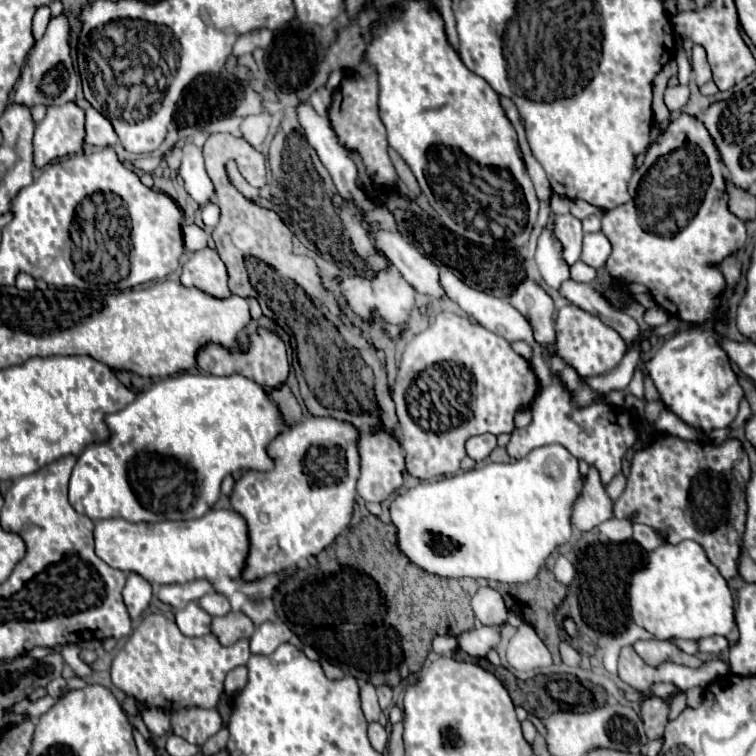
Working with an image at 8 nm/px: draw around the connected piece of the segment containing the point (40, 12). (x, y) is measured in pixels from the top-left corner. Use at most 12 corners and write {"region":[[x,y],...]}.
{"region":[[49,6],[36,11],[32,22],[32,35],[42,39],[50,19]]}

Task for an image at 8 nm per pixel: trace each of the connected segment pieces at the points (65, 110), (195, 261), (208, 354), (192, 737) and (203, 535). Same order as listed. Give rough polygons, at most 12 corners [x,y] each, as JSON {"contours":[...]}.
{"contours":[[[48,107],[34,131],[34,165],[84,149],[84,111]],[[214,249],[184,263],[180,283],[228,299],[226,265]],[[258,327],[246,351],[218,343],[196,353],[200,371],[244,375],[266,393],[286,385],[288,351]],[[188,707],[170,717],[172,731],[204,745],[220,731],[216,709]],[[232,509],[190,521],[102,519],[94,551],[152,585],[208,579],[270,597],[240,581],[248,529]]]}

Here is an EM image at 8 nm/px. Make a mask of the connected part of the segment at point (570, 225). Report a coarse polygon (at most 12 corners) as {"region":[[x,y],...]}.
{"region":[[566,213],[550,219],[564,259],[580,259],[580,219]]}

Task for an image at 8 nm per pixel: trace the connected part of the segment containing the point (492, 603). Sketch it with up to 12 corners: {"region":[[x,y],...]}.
{"region":[[482,587],[472,609],[482,625],[502,625],[508,617],[502,595]]}

